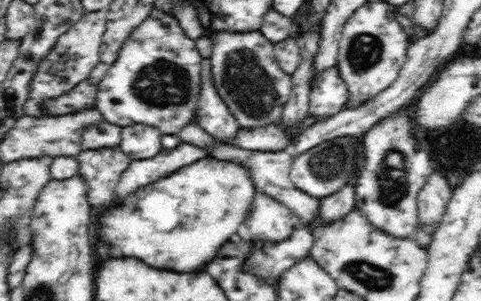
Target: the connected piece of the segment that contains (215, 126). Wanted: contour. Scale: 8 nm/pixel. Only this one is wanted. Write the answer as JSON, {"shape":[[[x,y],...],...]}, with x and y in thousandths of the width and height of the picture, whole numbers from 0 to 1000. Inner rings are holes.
{"shape":[[[435,196],[420,203],[416,239],[418,302],[410,332],[407,405],[435,452],[476,485],[499,419],[439,272]]]}

